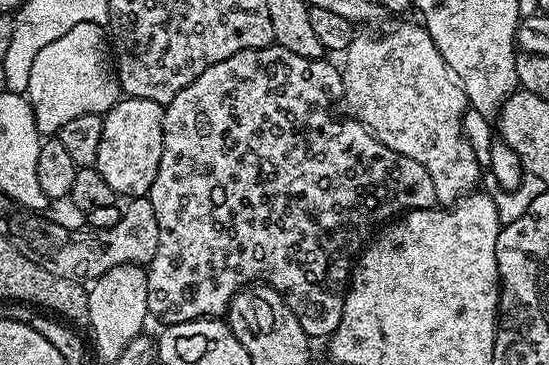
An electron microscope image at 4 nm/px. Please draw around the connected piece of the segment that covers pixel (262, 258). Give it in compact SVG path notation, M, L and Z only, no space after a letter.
M274 44L260 50L242 50L229 56L229 60L221 60L221 64L213 64L213 68L205 68L205 72L201 72L201 76L197 76L189 88L177 92L174 100L166 103L163 111L161 164L157 168L157 180L153 180L149 195L153 212L157 212L159 229L157 256L153 256L146 267L149 288L147 308L152 319L160 318L163 324L170 324L198 318L219 318L226 315L231 298L237 291L258 280L272 286L282 296L285 304L297 316L308 338L326 339L341 320L343 296L347 293L353 259L372 237L371 225L374 222L386 223L409 210L430 210L436 205L433 180L429 180L429 172L425 172L417 160L409 160L409 156L393 152L393 148L381 144L381 140L377 140L366 126L350 116L344 117L344 122L331 118L327 109L331 106L331 97L343 93L343 76L336 63L334 66L327 61L323 58L297 56L297 52L289 52Z

